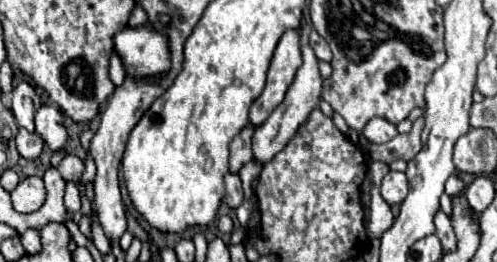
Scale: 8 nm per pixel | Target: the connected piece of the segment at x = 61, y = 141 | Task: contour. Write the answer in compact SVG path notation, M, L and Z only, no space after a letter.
M41 105L35 113L35 131L41 133L43 141L53 149L61 151L67 141L67 131L63 127L63 115L55 105Z

